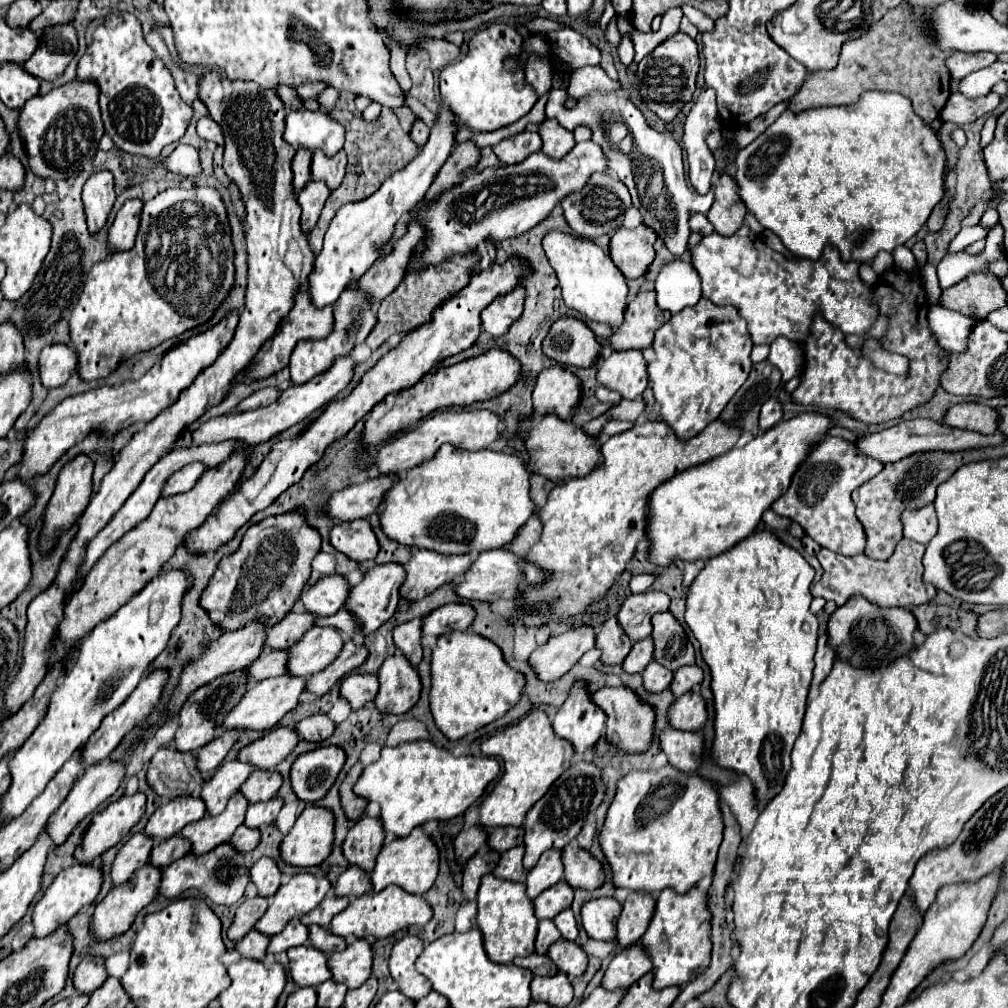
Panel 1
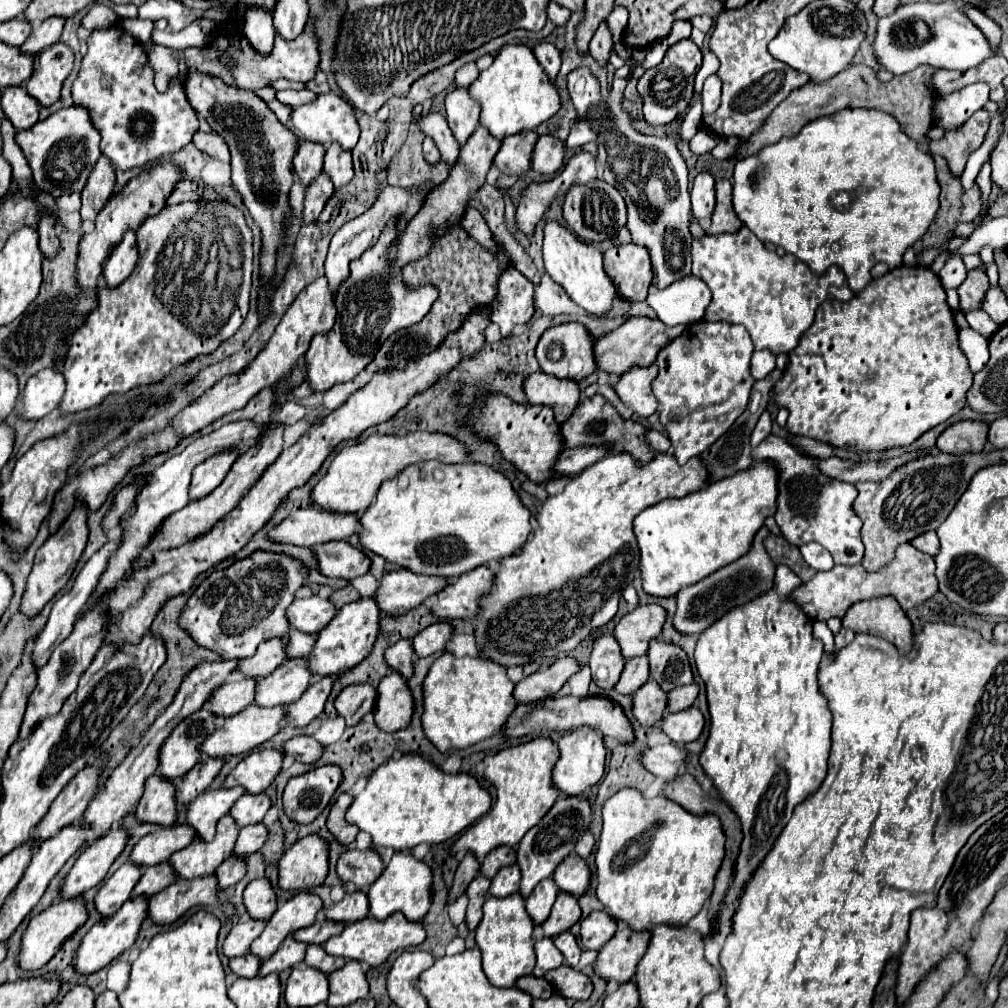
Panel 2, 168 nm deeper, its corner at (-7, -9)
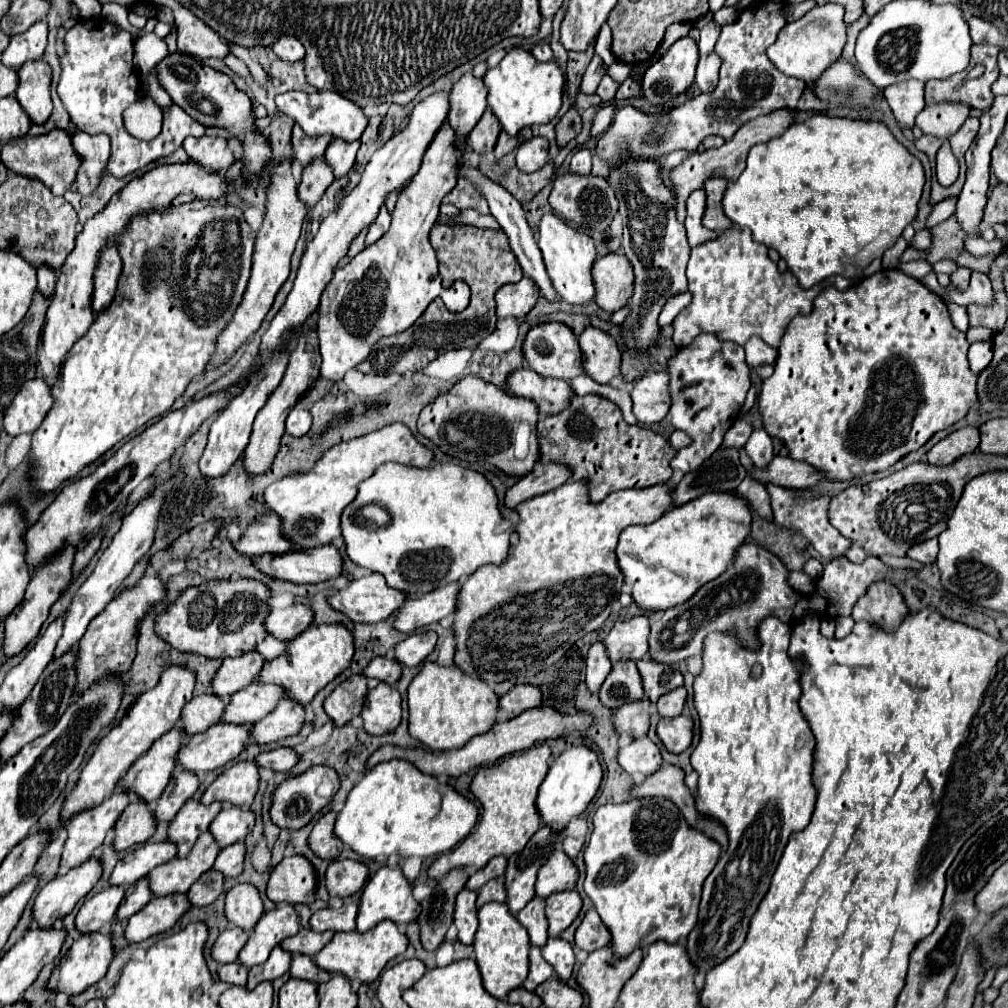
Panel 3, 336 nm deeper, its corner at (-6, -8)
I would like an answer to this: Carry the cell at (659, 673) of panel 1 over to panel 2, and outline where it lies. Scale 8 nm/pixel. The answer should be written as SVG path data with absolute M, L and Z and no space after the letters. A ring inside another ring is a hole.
M649 678L635 694L633 694L633 716L645 728L655 726L667 708L667 694Z

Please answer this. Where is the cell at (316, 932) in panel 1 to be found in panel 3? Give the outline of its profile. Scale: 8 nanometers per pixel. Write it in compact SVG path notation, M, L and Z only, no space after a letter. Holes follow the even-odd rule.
M296 953L296 955L292 957L290 975L292 975L292 977L298 977L298 979L312 981L312 983L322 983L322 981L328 981L328 979L332 977L332 973L322 971L322 969L314 963L312 957L300 955L300 953Z

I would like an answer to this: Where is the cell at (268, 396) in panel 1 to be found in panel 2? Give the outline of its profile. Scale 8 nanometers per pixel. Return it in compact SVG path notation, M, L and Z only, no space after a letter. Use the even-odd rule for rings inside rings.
M289 400L287 404L281 406L281 410L277 410L277 412L273 414L273 420L275 420L277 424L287 424L287 426L291 426L291 424L299 422L305 414L307 414L305 406L299 406L297 402Z

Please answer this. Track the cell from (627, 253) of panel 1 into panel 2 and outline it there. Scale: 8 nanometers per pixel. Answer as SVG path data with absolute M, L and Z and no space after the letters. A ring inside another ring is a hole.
M637 244L613 246L605 252L603 266L623 300L641 302L647 298L647 290L653 282L647 248Z

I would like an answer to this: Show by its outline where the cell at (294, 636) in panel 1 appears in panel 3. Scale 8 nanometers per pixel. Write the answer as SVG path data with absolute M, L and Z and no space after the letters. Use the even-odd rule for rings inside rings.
M250 651L234 659L224 659L222 667L218 669L218 675L214 677L212 691L218 697L228 699L232 693L240 691L242 687L248 687L260 675L264 663L266 659L258 651Z

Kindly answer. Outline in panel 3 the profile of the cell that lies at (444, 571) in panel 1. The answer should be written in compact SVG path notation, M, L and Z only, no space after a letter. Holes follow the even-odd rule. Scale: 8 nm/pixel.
M370 573L362 579L354 579L346 589L330 597L330 605L346 613L352 621L380 623L402 607L408 599L406 591L388 587L380 573Z

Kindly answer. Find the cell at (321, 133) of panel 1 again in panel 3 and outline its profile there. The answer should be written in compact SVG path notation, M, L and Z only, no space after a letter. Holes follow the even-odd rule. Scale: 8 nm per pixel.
M288 91L288 93L278 93L276 95L276 107L292 117L302 129L306 135L332 135L336 139L344 139L344 141L356 141L360 139L366 123L368 123L368 117L364 115L364 111L344 99L342 95L334 93L334 91L316 91L316 93L304 93L304 91Z

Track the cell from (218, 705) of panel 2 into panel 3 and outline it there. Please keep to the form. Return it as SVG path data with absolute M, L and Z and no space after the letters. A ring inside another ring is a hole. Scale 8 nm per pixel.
M214 693L192 697L182 709L182 727L186 729L188 735L202 733L222 719L224 707L226 707L226 701Z

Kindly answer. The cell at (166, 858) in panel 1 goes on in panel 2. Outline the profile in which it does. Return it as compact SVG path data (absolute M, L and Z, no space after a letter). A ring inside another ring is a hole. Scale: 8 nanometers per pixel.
M161 862L157 866L149 866L149 868L143 870L143 876L137 882L137 886L133 888L131 898L137 898L137 896L151 898L153 894L157 894L163 888L167 888L169 884L173 884L175 880L177 880L175 872L171 872L171 868L169 868L167 862Z

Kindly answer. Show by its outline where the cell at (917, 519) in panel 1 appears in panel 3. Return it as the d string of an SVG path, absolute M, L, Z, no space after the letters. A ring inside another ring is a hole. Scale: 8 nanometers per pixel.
M928 539L924 543L916 543L908 551L908 557L914 561L920 561L920 563L932 563L934 555L938 555L938 539Z

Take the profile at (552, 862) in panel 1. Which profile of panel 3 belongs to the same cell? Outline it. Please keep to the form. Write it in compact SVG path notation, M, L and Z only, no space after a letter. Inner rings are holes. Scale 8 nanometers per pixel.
M534 897L528 905L516 915L516 919L526 927L532 945L542 947L548 941L548 921L546 921L546 899Z

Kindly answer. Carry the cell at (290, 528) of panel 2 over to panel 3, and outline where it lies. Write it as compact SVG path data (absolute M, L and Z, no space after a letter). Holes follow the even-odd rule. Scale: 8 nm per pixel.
M264 515L254 521L242 539L234 547L250 557L260 557L264 553L286 553L296 549L296 545L284 535L282 519L278 515Z

